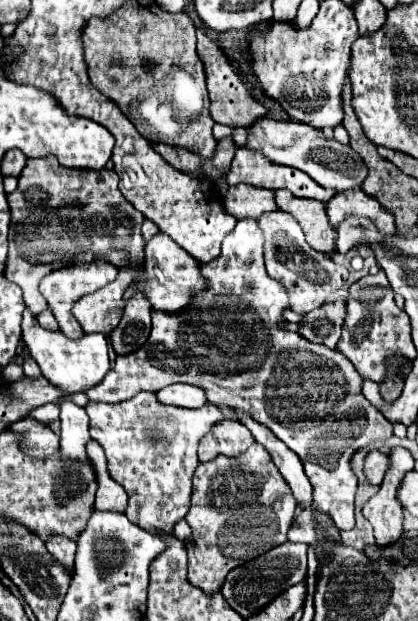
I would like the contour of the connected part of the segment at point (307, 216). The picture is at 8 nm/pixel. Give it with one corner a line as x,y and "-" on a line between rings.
275,191
275,201
281,211
291,213
297,223
303,227
307,243
321,253
335,251
335,231
327,221
327,211
321,201
299,199
289,191

